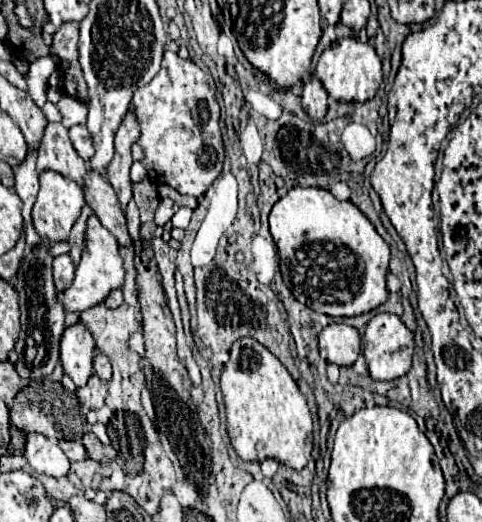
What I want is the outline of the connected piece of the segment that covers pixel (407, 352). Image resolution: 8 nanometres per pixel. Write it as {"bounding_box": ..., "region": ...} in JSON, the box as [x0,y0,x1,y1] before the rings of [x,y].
{"bounding_box":[363,314,415,380],"region":[[[375,314],[367,324],[363,336],[363,356],[369,366],[369,374],[373,380],[395,380],[409,372],[411,356],[415,352],[413,332],[401,322],[397,314]]]}

